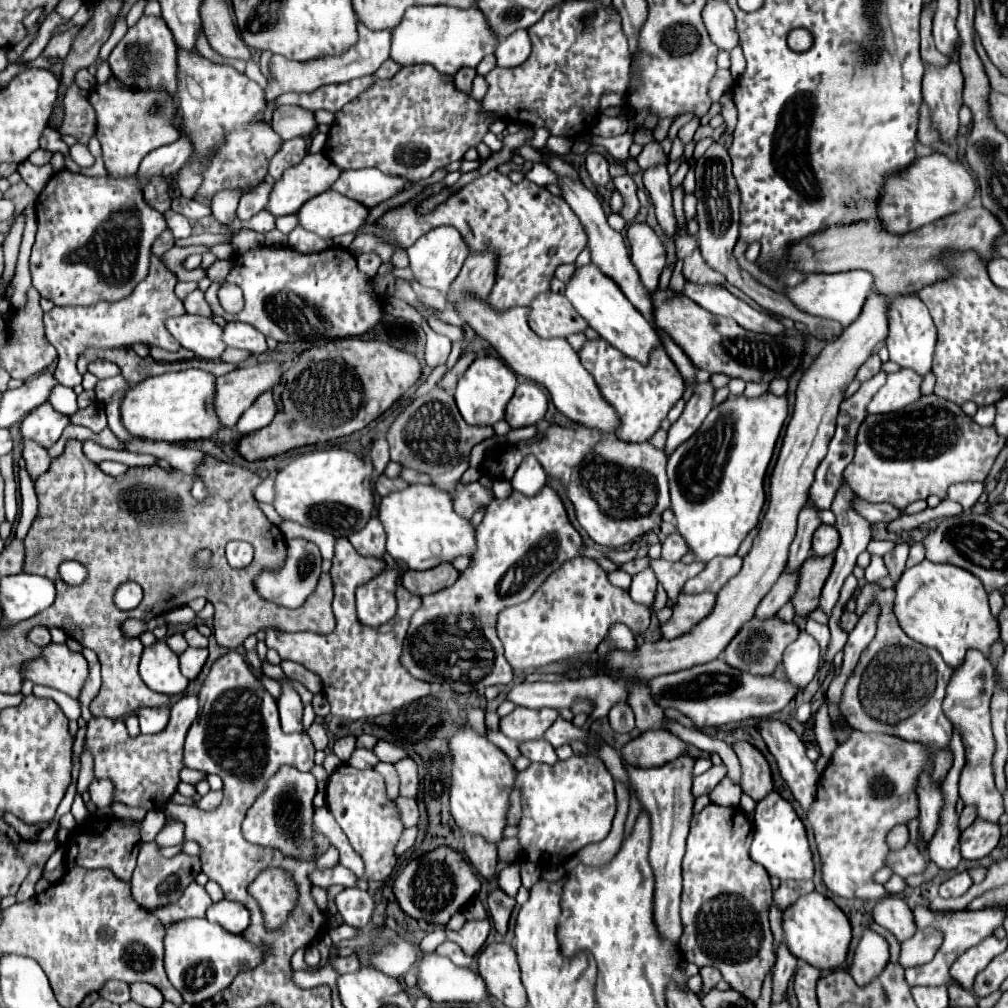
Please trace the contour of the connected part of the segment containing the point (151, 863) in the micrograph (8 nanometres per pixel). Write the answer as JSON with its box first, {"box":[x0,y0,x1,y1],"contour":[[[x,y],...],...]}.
{"box":[131,841,201,909],"contour":[[[155,841],[151,843],[145,843],[139,851],[139,857],[137,857],[137,867],[133,871],[133,879],[131,879],[131,893],[133,893],[133,899],[145,907],[145,909],[155,909],[155,907],[161,907],[161,905],[169,905],[169,903],[175,903],[181,895],[183,895],[183,889],[195,881],[195,877],[201,873],[201,861],[195,859],[195,857],[189,857],[185,853],[179,853],[175,855],[173,859],[167,859],[159,853],[159,845]]]}

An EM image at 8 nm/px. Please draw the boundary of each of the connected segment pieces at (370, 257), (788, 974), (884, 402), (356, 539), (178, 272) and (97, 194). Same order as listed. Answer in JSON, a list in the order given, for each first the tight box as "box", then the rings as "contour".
[{"box":[357,253,381,279],"contour":[[[363,253],[357,257],[357,263],[359,263],[359,271],[365,273],[369,279],[373,279],[381,265],[381,259],[375,253]]]},{"box":[771,943,797,1003],"contour":[[[781,943],[777,947],[777,961],[775,961],[773,971],[771,971],[771,975],[773,975],[773,997],[771,997],[771,1001],[773,1003],[785,1001],[785,991],[787,991],[789,979],[793,977],[795,967],[797,967],[797,957],[793,957],[787,951],[785,943]]]},{"box":[867,369,921,413],"contour":[[[899,369],[897,373],[887,375],[887,383],[873,395],[867,405],[869,413],[891,413],[899,411],[905,405],[917,401],[921,377],[911,369]]]},{"box":[349,517,385,557],"contour":[[[371,517],[369,523],[349,537],[355,551],[363,557],[383,557],[385,555],[385,531],[377,517]]]},{"box":[161,247,205,281],"contour":[[[171,247],[165,255],[161,255],[161,261],[163,265],[179,279],[179,281],[199,281],[201,277],[205,277],[205,271],[201,269],[195,269],[195,271],[189,271],[183,267],[185,259],[191,255],[189,247],[181,249],[181,247]]]},{"box":[31,135,195,305],"contour":[[[181,135],[175,143],[151,151],[141,161],[139,171],[131,179],[87,177],[69,169],[57,171],[35,201],[39,229],[31,253],[31,277],[33,287],[41,293],[41,297],[53,301],[55,305],[93,305],[97,301],[119,301],[127,297],[147,275],[151,245],[167,227],[163,213],[151,209],[145,203],[139,187],[141,179],[149,179],[151,175],[173,177],[191,159],[193,151],[195,145],[191,143],[191,139],[187,139],[187,135]]]}]

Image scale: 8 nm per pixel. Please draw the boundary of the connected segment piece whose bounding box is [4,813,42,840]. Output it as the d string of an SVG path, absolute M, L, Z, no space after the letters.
M10 813L4 815L5 821L27 840L34 840L42 831L37 825L28 825Z

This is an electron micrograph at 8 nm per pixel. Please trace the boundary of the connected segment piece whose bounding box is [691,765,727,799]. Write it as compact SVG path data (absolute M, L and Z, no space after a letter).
M721 765L721 767L711 767L703 775L695 777L693 779L693 789L691 789L693 799L699 799L701 795L709 795L715 789L715 785L725 777L725 773L727 773L727 769L725 769L725 765Z

